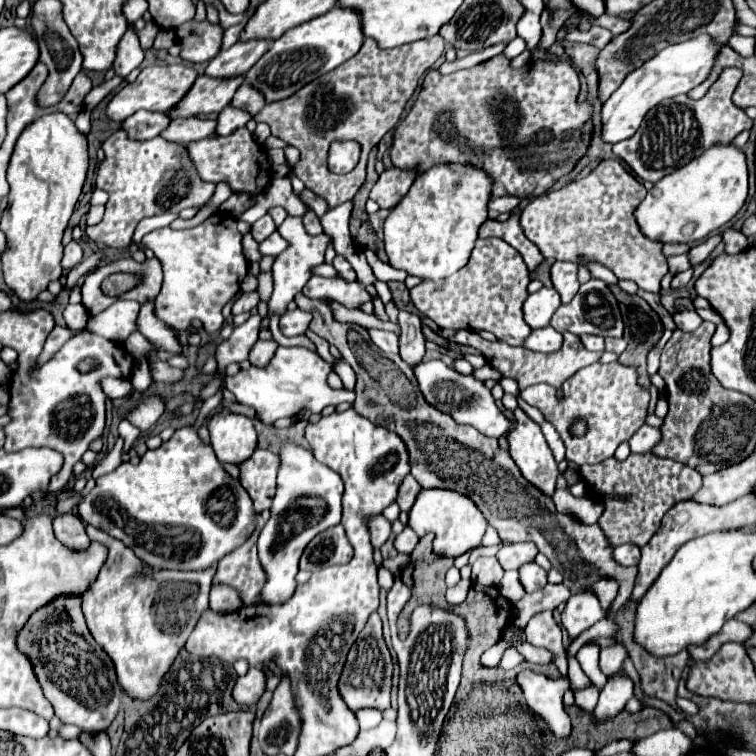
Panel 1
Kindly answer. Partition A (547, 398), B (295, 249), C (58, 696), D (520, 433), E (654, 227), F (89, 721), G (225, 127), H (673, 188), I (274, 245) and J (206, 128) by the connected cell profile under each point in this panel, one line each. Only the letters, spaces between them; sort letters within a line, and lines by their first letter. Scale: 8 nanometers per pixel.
A
B
C F
D
E H
G
I
J

